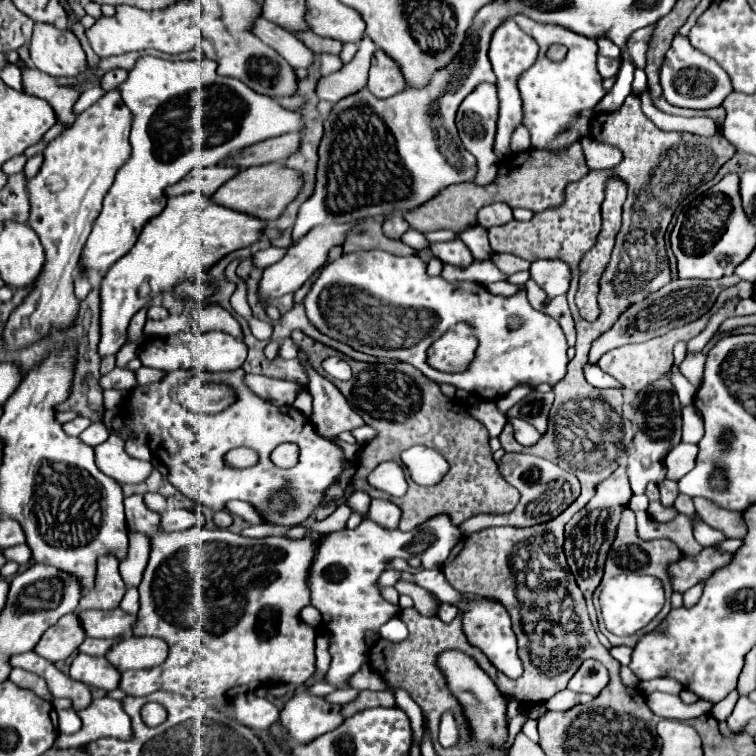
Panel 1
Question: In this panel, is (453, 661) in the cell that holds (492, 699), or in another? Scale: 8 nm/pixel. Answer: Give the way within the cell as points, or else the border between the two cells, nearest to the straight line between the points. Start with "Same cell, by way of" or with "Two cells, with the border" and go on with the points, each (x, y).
Same cell, by way of (471, 678)

